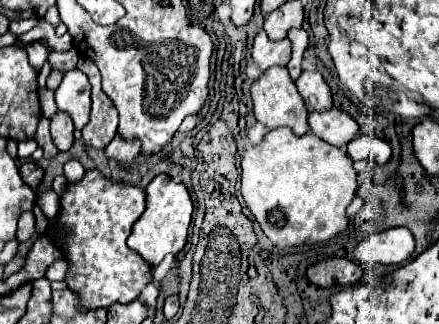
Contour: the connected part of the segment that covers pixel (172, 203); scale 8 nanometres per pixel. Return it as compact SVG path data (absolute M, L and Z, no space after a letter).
M158 174L146 188L146 210L134 224L132 234L128 238L128 246L136 250L150 266L158 266L166 258L166 254L176 256L184 250L192 212L194 204L186 186L168 174Z

